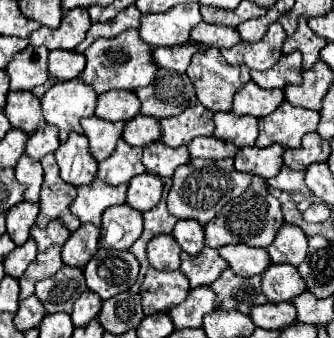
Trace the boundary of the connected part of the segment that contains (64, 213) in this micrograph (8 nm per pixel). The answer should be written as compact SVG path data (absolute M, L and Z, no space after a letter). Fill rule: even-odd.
M46 154L40 162L44 166L44 184L40 192L40 214L36 224L44 228L50 220L60 218L70 232L78 230L80 220L70 212L70 204L76 198L76 186L60 178L54 154Z

